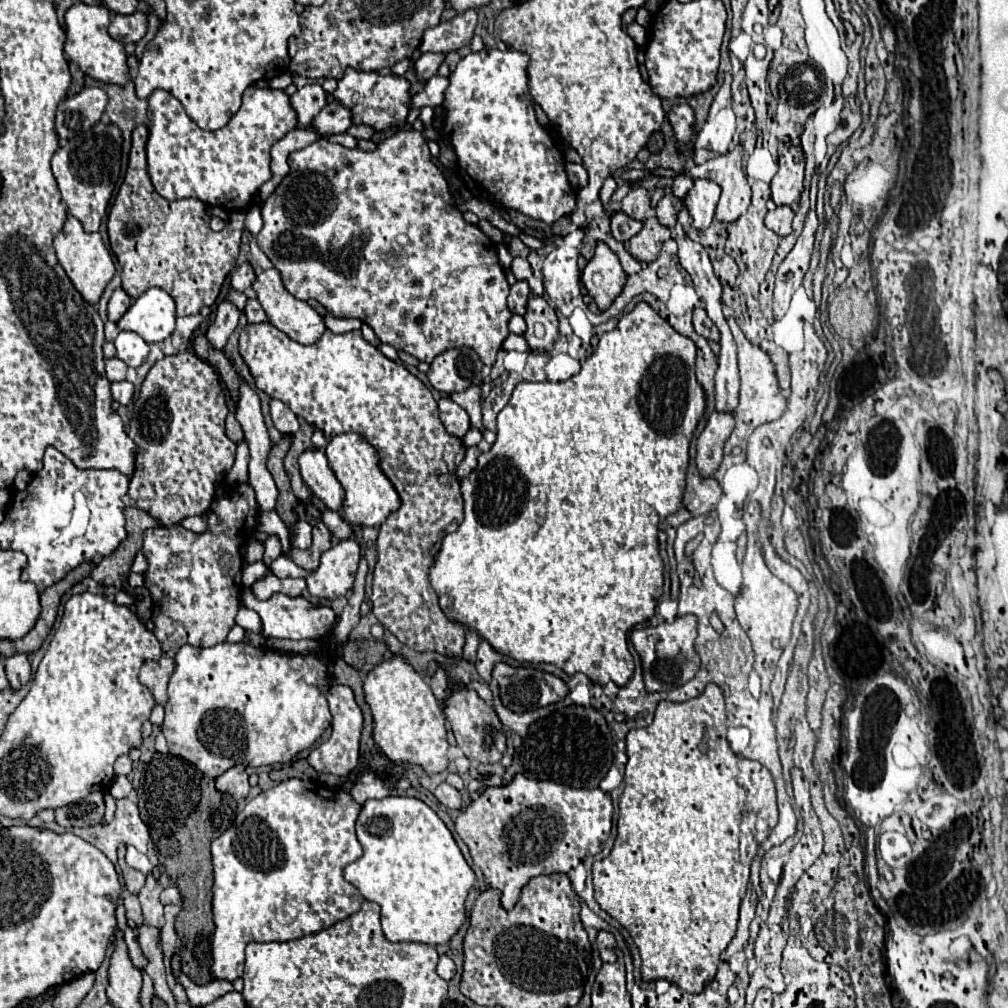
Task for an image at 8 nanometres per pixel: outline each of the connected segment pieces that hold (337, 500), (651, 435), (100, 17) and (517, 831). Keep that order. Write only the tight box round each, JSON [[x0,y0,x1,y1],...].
[[298,447,344,511],[430,303,706,687],[64,3,132,85],[456,775,612,909]]

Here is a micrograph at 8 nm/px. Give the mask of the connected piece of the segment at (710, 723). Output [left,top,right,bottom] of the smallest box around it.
[592,683,778,993]

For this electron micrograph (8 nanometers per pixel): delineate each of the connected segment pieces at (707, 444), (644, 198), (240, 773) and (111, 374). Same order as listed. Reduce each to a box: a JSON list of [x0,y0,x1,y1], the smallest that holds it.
[[696,411,734,477],[622,187,650,221],[216,765,250,799],[106,357,126,381]]

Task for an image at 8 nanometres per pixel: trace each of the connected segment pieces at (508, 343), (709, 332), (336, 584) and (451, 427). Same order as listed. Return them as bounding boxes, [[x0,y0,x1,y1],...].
[[502,333,530,351],[694,307,720,341],[306,539,360,599],[438,397,470,437]]

